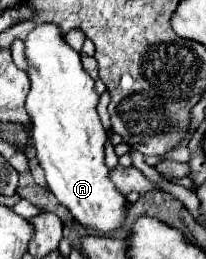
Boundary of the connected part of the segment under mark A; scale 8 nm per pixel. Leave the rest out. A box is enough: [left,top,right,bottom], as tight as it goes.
[25,23,129,233]

